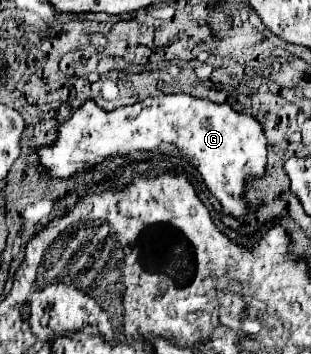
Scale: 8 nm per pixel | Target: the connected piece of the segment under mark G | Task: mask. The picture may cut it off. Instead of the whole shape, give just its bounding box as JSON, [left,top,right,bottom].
[36,94,268,224]

